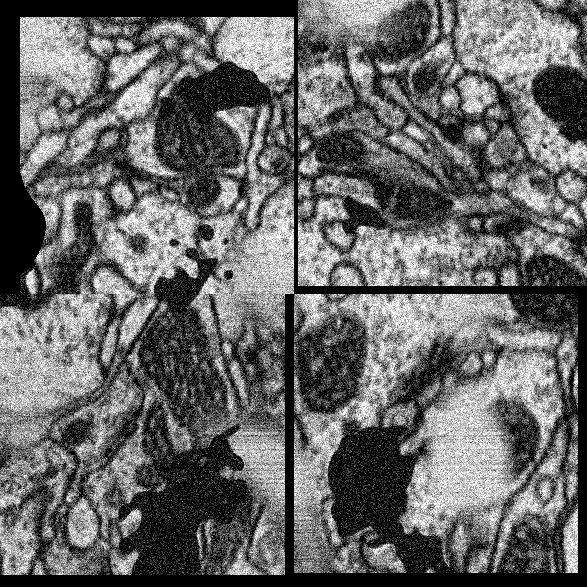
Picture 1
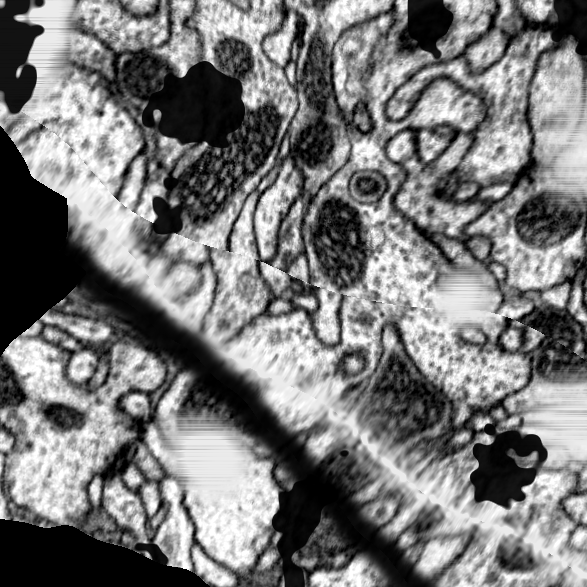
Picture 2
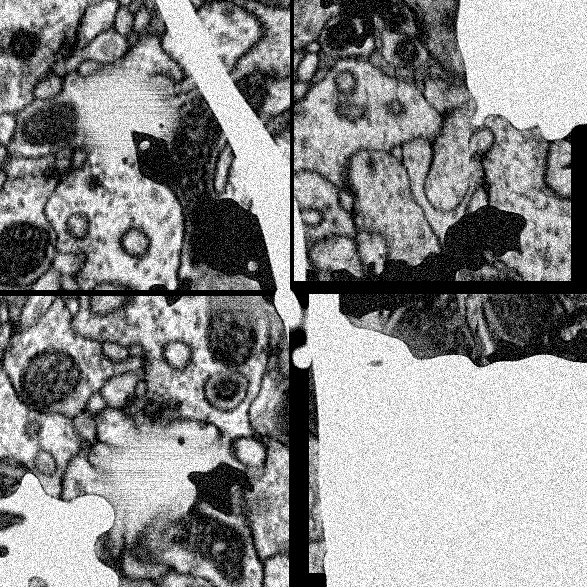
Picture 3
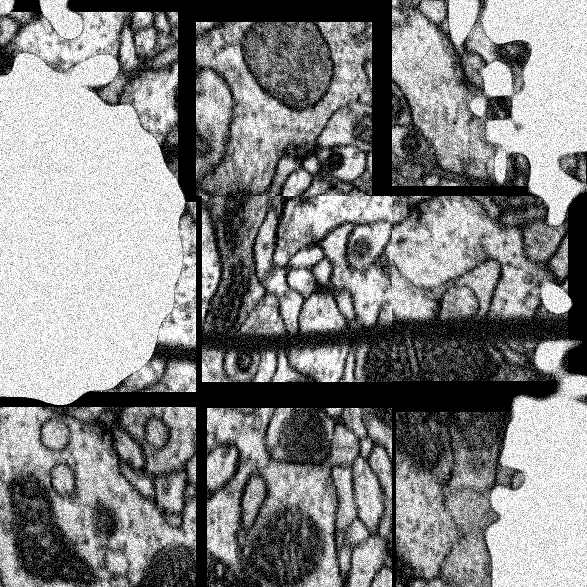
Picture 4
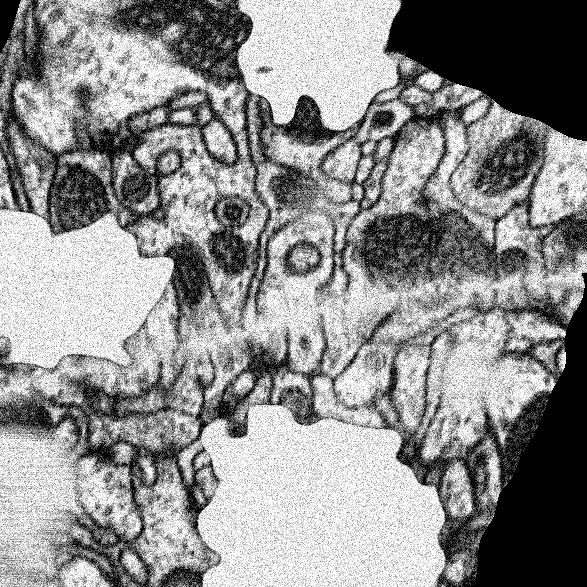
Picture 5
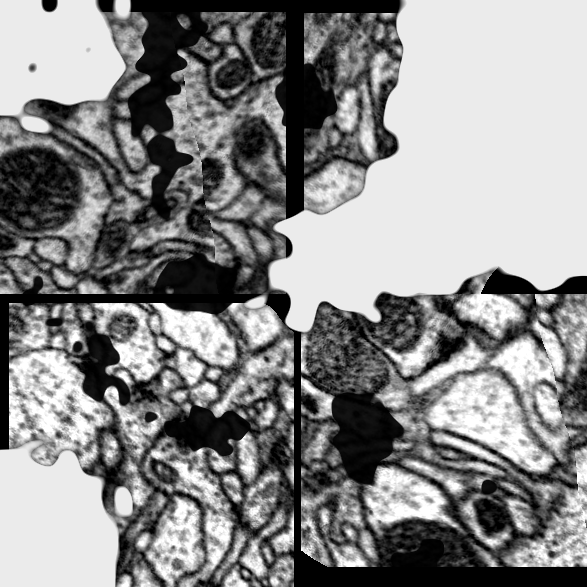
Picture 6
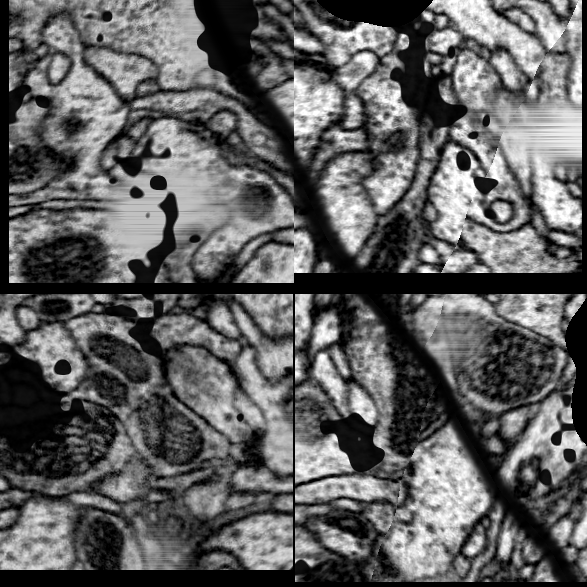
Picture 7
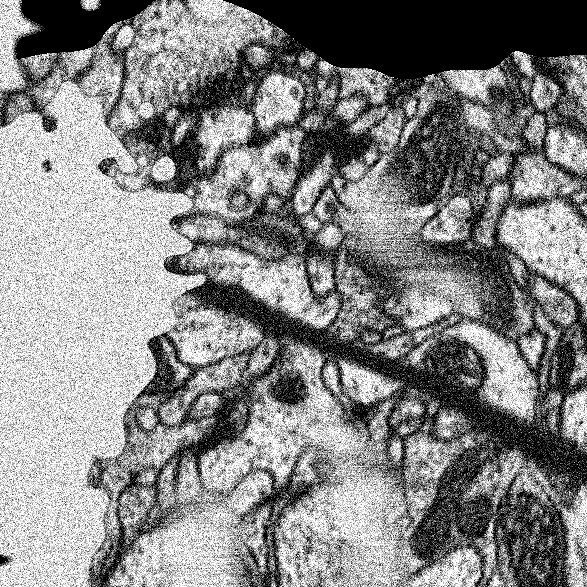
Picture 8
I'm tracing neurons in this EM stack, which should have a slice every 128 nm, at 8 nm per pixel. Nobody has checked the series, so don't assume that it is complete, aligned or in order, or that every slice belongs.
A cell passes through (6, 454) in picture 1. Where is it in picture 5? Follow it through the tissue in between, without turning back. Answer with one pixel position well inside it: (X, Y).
(520, 258)

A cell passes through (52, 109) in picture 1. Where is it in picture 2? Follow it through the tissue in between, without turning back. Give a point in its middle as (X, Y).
(82, 365)

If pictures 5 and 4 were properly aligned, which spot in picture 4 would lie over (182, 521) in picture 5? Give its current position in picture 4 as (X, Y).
(271, 134)

